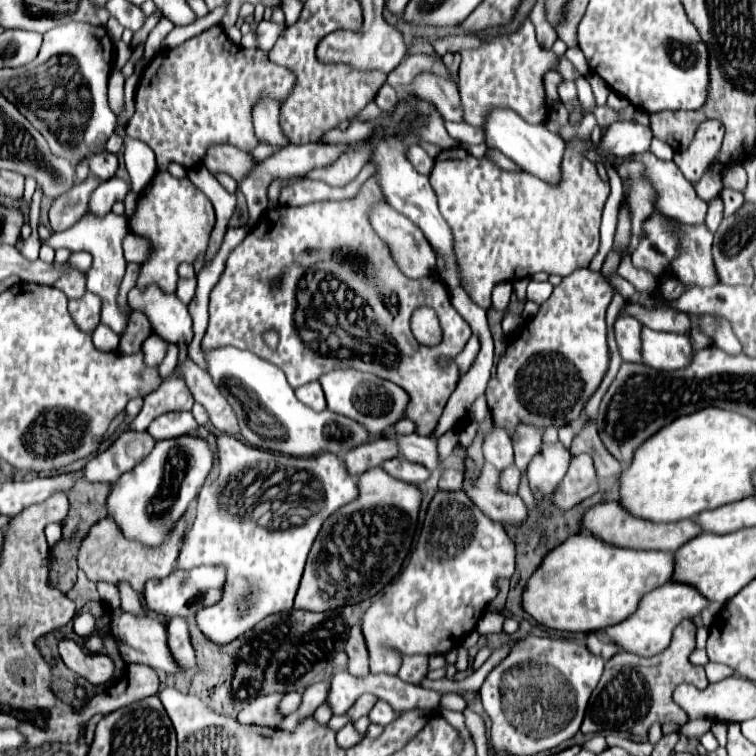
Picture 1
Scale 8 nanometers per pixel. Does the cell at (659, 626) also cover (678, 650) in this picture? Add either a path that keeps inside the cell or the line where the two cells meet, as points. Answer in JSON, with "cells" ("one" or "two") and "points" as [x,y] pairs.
{"cells":"two","points":[[620,651],[634,653],[644,658],[654,657],[669,647],[673,631],[685,619],[693,620]]}

